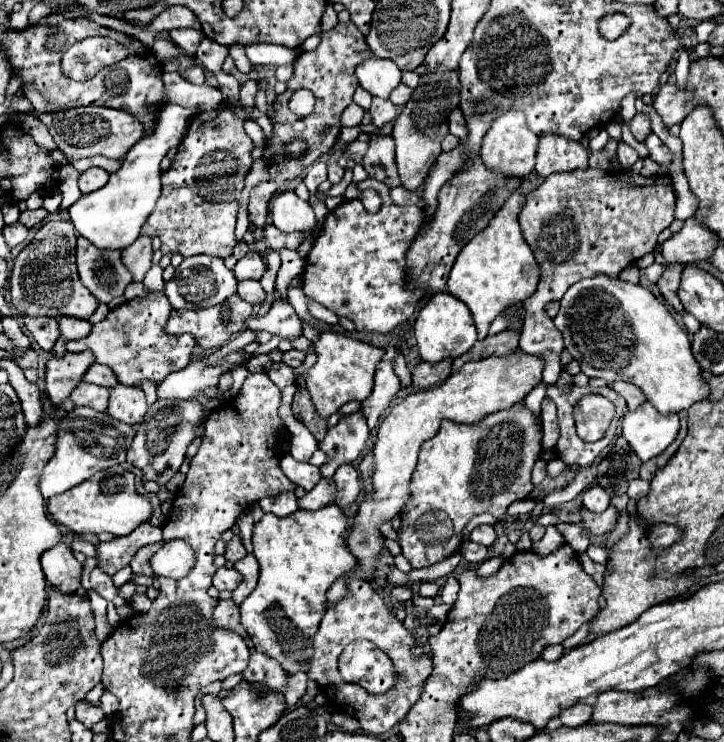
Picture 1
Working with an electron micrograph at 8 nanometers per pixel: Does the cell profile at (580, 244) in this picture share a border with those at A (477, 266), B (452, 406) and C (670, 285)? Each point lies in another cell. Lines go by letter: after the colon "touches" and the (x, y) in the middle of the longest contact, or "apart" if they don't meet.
A: touches (531, 250)
B: touches (541, 357)
C: apart

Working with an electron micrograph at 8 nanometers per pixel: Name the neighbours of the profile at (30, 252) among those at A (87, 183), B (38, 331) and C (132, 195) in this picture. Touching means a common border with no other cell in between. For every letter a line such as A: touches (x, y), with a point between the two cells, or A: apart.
A: apart
B: touches (39, 316)
C: touches (73, 227)

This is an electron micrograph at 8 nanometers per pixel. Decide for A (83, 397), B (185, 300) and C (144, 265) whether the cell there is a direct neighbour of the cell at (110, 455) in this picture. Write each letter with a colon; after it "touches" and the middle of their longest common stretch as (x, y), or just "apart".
A: touches (92, 408)
B: apart
C: apart

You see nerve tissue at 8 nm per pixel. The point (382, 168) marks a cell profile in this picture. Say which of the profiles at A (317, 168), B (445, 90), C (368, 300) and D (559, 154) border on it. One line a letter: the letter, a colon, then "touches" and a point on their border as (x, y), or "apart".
A: apart
B: touches (395, 160)
C: touches (380, 181)
D: apart

